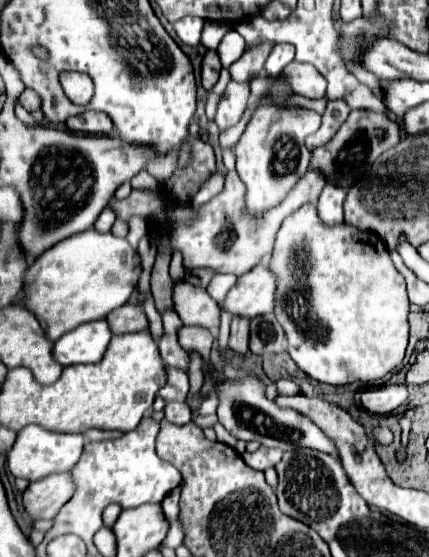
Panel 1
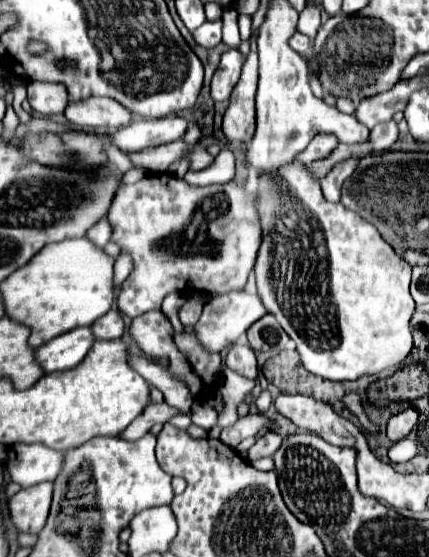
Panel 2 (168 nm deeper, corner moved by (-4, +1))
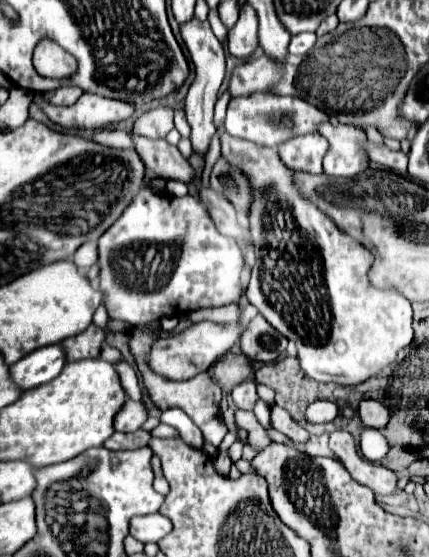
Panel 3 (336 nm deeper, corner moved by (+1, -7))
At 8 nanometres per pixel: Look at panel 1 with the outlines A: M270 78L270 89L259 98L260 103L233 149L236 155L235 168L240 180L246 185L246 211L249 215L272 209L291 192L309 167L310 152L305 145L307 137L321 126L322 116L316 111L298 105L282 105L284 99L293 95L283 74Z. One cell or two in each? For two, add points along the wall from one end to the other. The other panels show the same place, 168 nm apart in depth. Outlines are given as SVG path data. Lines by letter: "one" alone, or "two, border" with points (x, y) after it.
A: one

